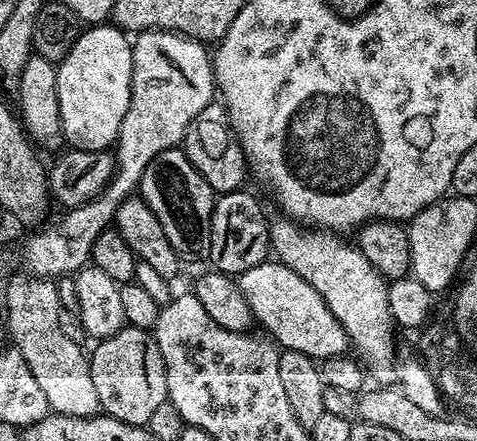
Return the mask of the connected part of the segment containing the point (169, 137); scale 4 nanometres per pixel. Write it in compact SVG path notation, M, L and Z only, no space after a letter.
M142 31L132 40L133 72L131 73L131 101L127 109L127 117L123 117L123 125L117 134L115 158L117 167L113 170L111 181L91 201L78 207L70 207L64 212L58 223L46 222L38 226L21 243L21 268L26 275L38 279L58 280L72 276L91 260L91 245L95 245L95 237L103 233L106 227L116 220L119 205L130 198L140 188L141 178L155 157L164 151L172 151L184 140L187 129L207 109L207 105L215 99L215 80L213 78L213 60L210 52L205 52L206 44L187 35L178 35L176 31Z

